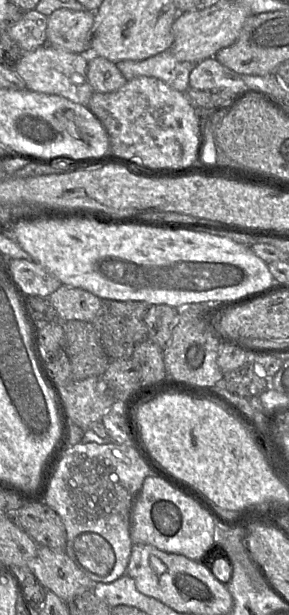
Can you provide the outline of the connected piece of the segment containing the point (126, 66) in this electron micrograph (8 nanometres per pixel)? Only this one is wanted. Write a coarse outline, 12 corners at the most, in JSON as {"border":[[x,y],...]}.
{"border":[[169,48],[115,64],[127,81],[153,77],[184,93],[198,63]]}

